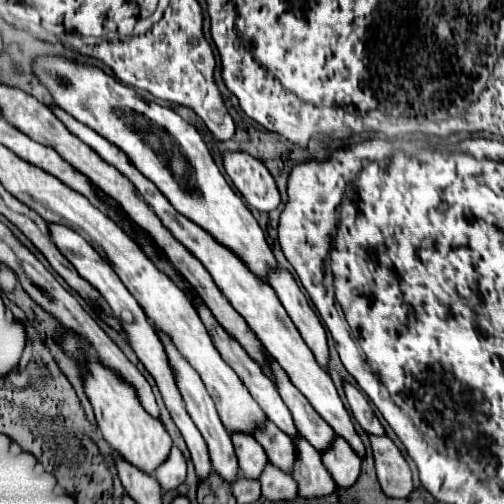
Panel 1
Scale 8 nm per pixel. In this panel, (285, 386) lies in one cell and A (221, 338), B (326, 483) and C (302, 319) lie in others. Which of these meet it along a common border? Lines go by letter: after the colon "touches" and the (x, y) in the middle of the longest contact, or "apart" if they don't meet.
A: touches (287, 407)
B: touches (312, 444)
C: apart

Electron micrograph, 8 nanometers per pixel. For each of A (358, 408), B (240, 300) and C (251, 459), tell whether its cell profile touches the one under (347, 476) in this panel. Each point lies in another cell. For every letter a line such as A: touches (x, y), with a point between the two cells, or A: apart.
A: apart
B: touches (350, 446)
C: apart

